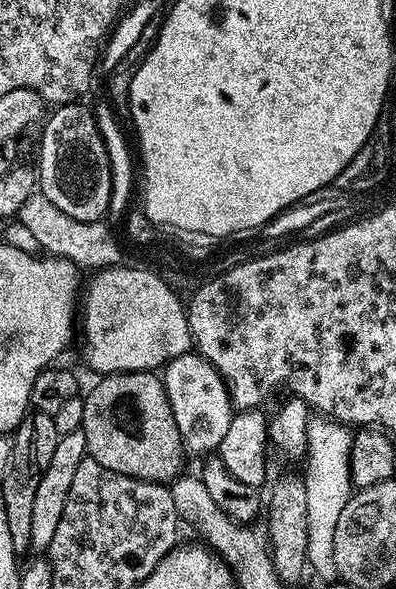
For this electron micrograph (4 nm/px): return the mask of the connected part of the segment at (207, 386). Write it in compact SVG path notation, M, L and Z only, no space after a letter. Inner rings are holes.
M195 351L175 357L170 362L170 369L176 372L176 377L163 378L166 395L170 399L180 396L188 400L184 405L188 413L174 412L176 432L180 435L183 448L188 451L193 449L196 453L204 453L203 455L211 454L218 449L220 440L225 435L226 429L230 427L233 416L234 406L228 396L228 386L220 378L220 372Z

